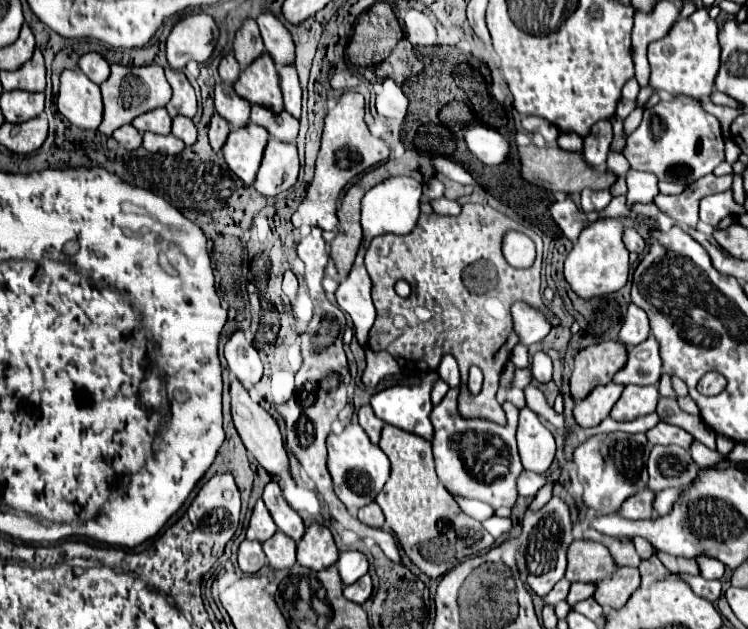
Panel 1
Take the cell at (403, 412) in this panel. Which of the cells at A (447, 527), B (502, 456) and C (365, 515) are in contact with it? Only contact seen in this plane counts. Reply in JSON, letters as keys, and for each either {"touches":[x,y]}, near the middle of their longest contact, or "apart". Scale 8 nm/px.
{"A":{"touches":[409,431]},"B":{"touches":[432,424]},"C":"apart"}

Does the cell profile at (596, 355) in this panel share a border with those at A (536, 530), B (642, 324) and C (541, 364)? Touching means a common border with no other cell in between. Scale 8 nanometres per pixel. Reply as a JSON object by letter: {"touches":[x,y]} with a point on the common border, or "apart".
{"A":"apart","B":{"touches":[622,344]},"C":"apart"}

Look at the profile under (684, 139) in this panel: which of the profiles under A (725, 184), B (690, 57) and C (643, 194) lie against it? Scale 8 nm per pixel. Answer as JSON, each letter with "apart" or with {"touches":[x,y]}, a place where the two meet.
{"A":{"touches":[698,179]},"B":{"touches":[686,95]},"C":{"touches":[646,171]}}

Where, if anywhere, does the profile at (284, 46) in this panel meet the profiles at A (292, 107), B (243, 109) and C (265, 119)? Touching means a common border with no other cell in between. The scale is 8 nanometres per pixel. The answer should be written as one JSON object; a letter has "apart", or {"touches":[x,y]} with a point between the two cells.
{"A":{"touches":[284,64]},"B":"apart","C":"apart"}

